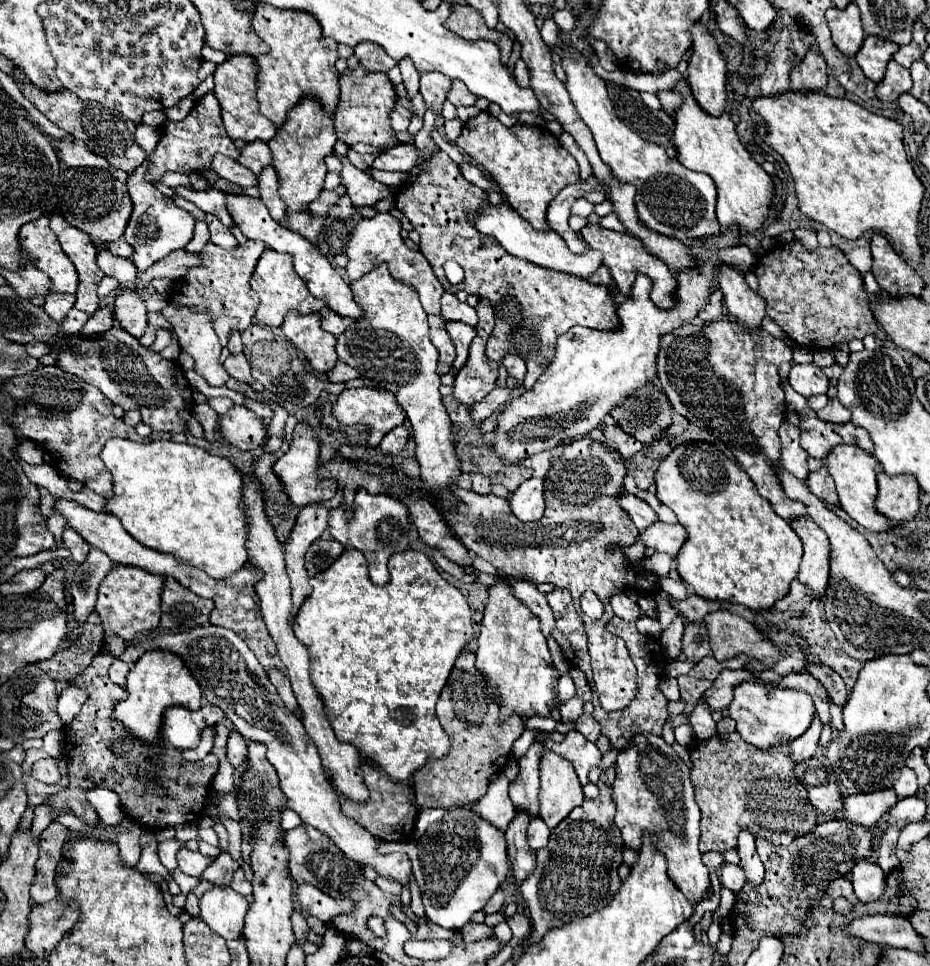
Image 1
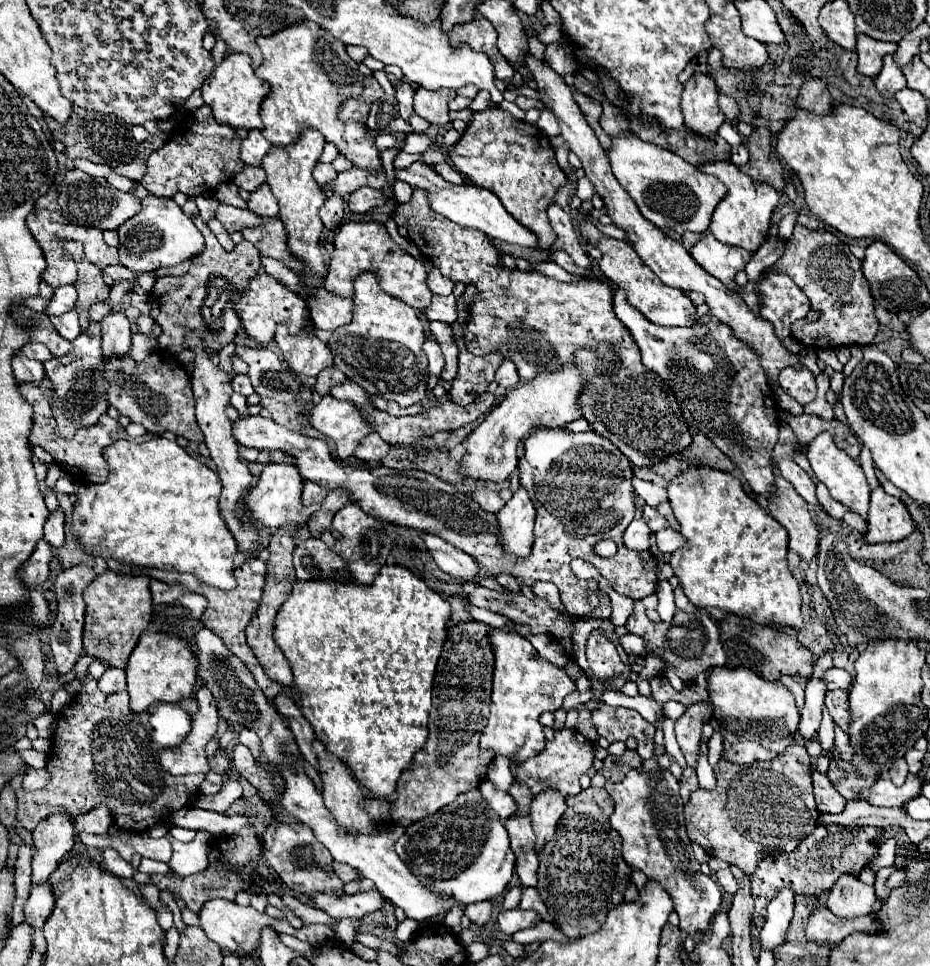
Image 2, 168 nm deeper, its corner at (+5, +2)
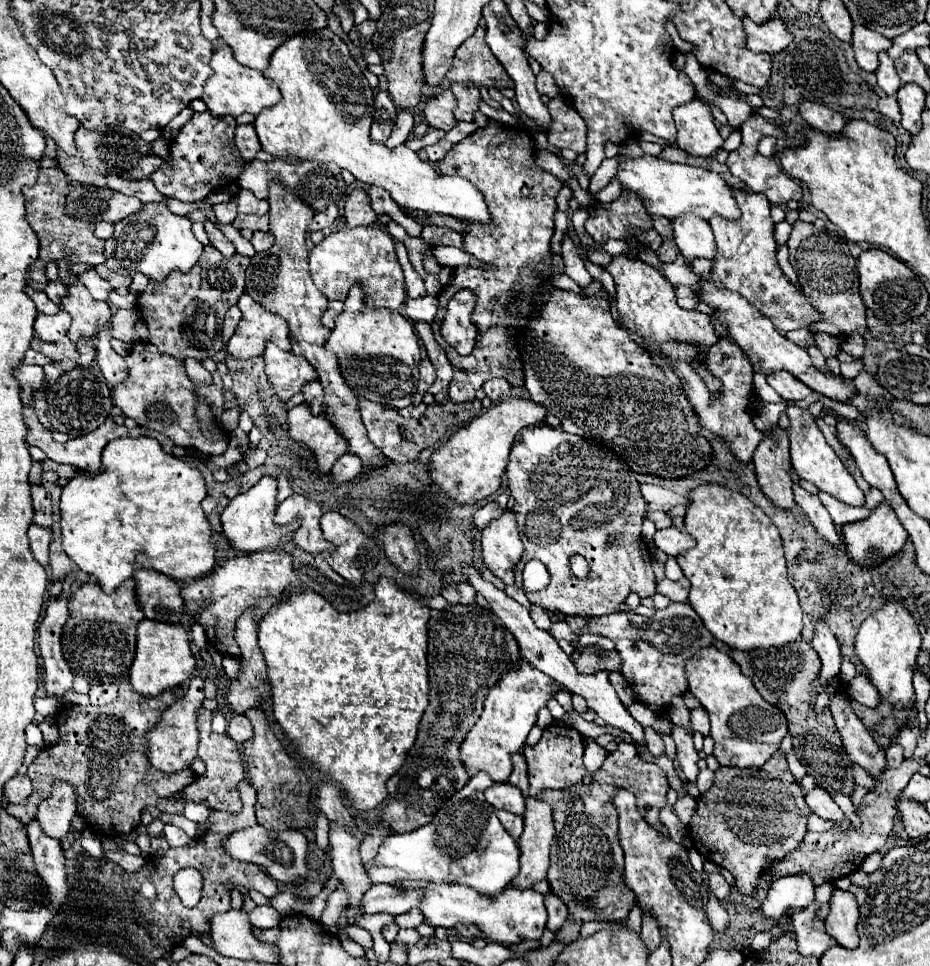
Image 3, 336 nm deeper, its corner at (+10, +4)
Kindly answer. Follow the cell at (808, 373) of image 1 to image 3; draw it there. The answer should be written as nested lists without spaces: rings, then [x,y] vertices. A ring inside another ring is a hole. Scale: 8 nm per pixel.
[[[774,372],[768,376],[768,384],[784,398],[784,400],[802,400],[806,396],[812,394],[812,390],[800,382],[798,378],[794,378],[790,372]]]

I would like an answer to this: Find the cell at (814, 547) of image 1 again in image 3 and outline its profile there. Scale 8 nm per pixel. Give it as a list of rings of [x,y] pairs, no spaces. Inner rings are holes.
[[[776,426],[766,432],[766,438],[772,440],[762,440],[752,458],[758,486],[774,506],[794,510],[796,502],[792,496],[792,478],[788,472],[790,470],[788,432]]]

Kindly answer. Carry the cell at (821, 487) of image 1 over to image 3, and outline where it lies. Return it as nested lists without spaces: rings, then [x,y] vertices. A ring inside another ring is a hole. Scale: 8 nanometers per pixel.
[[[818,492],[818,498],[826,506],[826,510],[830,512],[834,524],[838,524],[838,526],[844,526],[848,522],[856,522],[856,520],[862,520],[862,518],[870,516],[868,508],[864,508],[864,506],[862,508],[848,506],[848,504],[844,504],[844,502],[840,502],[840,500],[824,494],[824,492]]]

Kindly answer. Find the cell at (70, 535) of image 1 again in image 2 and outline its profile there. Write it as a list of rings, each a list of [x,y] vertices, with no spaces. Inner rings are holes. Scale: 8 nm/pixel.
[[[57,508],[49,514],[47,522],[45,522],[45,536],[43,536],[51,546],[59,548],[65,542],[65,518],[63,512]]]

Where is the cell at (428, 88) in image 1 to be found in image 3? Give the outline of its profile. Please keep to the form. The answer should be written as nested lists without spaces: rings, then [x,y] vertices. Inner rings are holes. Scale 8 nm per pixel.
[[[446,88],[436,96],[430,96],[424,104],[424,118],[430,126],[440,128],[440,130],[450,130],[456,120],[454,120],[454,108],[456,108],[456,98],[452,96],[452,92]]]

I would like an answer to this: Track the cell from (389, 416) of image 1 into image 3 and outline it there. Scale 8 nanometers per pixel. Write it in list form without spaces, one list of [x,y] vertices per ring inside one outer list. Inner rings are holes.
[[[298,404],[288,410],[288,432],[290,438],[306,444],[314,452],[320,474],[330,472],[334,460],[348,450],[348,442],[328,420],[326,412],[312,414],[310,404]]]

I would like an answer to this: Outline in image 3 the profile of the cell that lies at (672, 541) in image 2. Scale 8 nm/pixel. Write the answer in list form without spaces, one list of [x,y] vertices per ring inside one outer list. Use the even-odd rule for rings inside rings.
[[[670,526],[670,528],[658,530],[654,534],[654,544],[662,552],[666,552],[668,556],[678,556],[680,552],[684,552],[684,550],[688,550],[688,548],[694,546],[694,538],[688,536],[688,532],[682,532],[682,530]]]

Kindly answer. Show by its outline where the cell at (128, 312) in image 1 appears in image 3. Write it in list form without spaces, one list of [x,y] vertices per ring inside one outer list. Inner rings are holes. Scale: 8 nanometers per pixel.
[[[104,326],[96,336],[96,360],[98,360],[98,366],[102,368],[102,374],[108,382],[108,388],[126,380],[126,372],[128,372],[124,358],[120,354],[116,354],[116,350],[110,344],[112,338],[114,336],[112,336],[110,326]]]

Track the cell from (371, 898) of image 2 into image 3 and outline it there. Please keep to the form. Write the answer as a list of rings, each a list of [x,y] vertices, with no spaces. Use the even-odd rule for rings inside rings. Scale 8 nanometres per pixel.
[[[374,884],[362,900],[360,912],[362,914],[404,914],[412,908],[418,908],[420,894],[418,892],[400,892],[390,888],[388,884]]]

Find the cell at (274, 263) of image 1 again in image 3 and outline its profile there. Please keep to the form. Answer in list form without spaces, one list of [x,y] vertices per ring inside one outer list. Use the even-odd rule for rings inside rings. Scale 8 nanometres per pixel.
[[[242,294],[238,300],[242,310],[242,320],[234,336],[228,342],[228,352],[236,358],[250,358],[264,352],[264,344],[272,340],[284,350],[290,350],[288,324],[282,316],[268,312],[262,304],[256,304],[248,294]]]

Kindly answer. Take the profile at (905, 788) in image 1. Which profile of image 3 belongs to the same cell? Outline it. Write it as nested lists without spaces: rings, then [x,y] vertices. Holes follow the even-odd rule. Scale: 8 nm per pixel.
[[[892,744],[888,750],[886,750],[886,762],[888,762],[888,766],[890,768],[896,768],[896,766],[900,766],[902,764],[902,748],[900,748],[900,744]]]

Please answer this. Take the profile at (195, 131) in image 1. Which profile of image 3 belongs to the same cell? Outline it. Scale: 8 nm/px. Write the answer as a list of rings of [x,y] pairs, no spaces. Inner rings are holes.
[[[208,110],[200,114],[196,112],[192,120],[180,128],[170,144],[168,160],[150,174],[150,180],[164,196],[180,202],[204,200],[212,192],[226,188],[238,178],[240,166],[246,164],[234,146],[234,130],[236,122],[232,116],[212,116]]]

